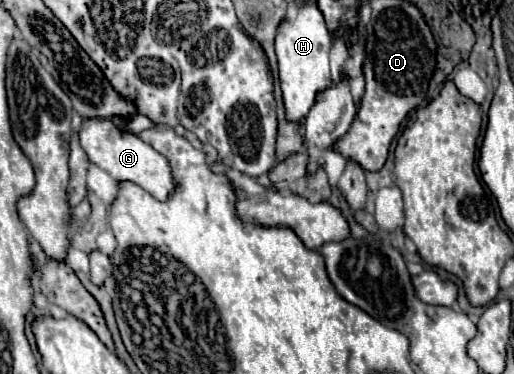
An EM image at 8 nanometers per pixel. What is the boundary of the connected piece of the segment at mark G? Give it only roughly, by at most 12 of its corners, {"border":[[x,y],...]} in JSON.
{"border":[[83,119],[87,157],[115,181],[159,201],[171,195],[167,159],[111,119]]}

